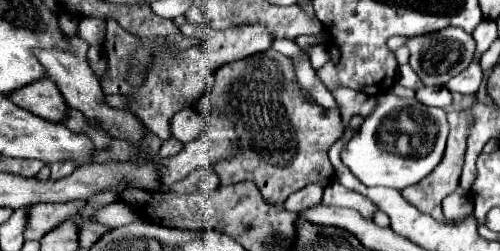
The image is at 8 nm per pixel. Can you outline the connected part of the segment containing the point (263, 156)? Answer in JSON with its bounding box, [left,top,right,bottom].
[192,48,344,206]

